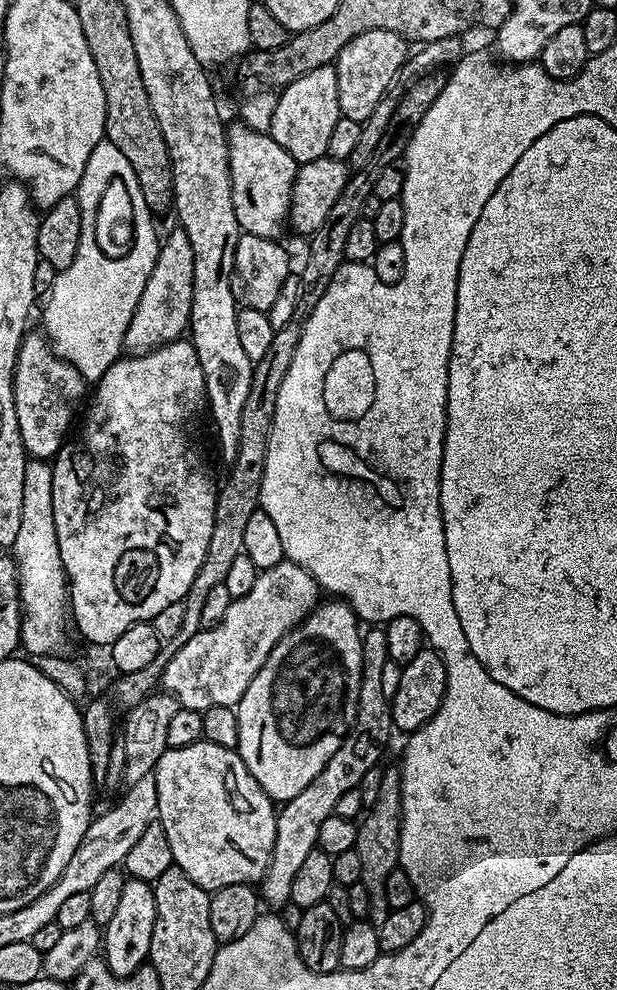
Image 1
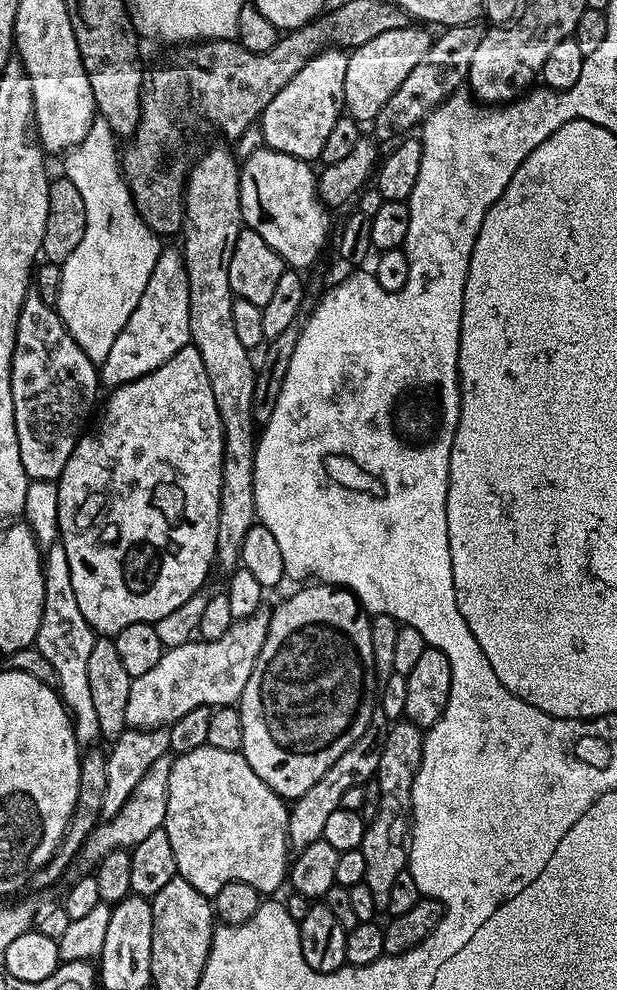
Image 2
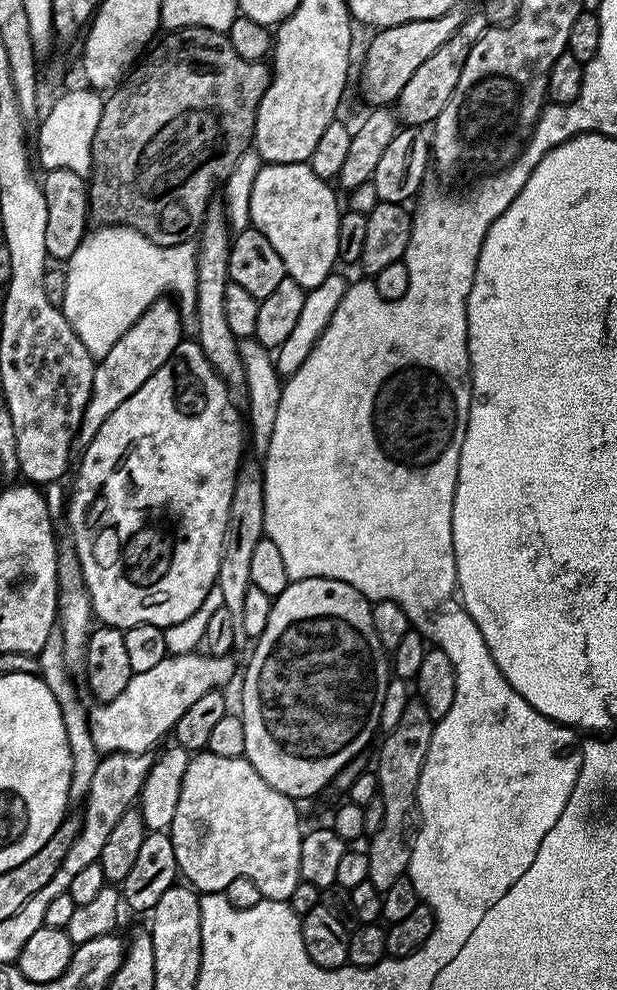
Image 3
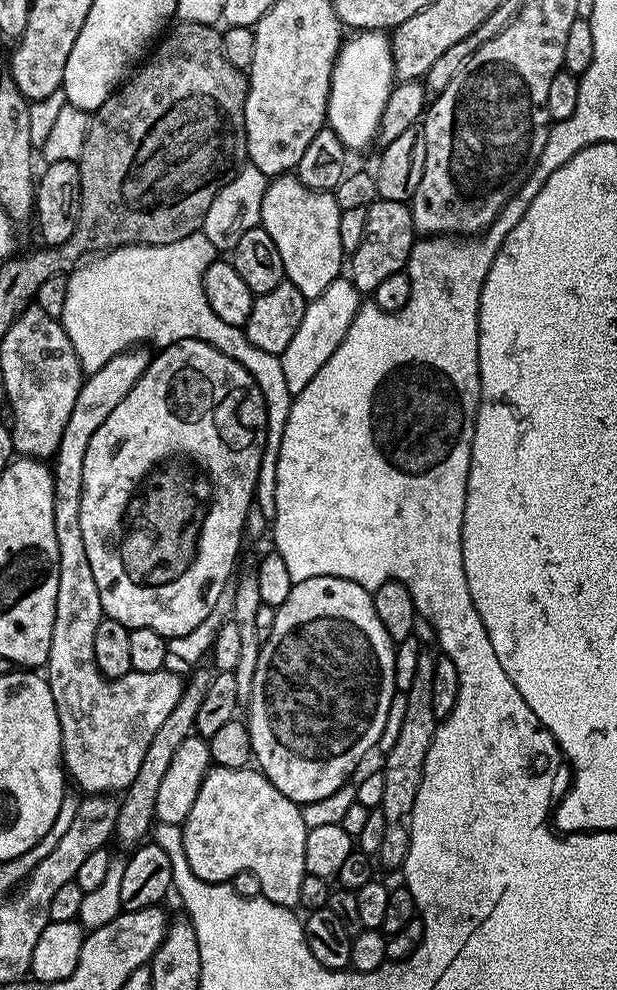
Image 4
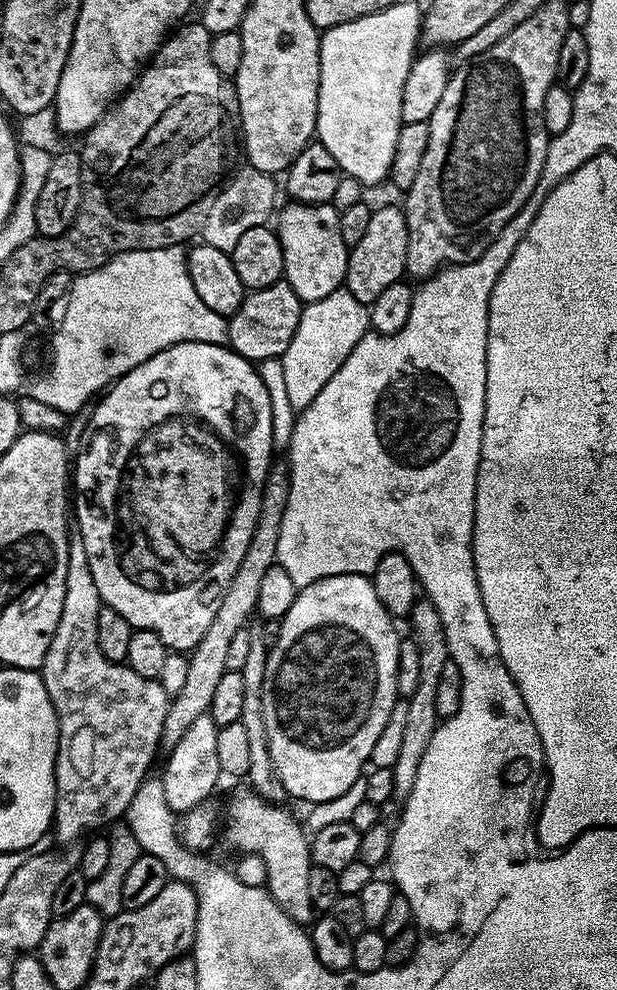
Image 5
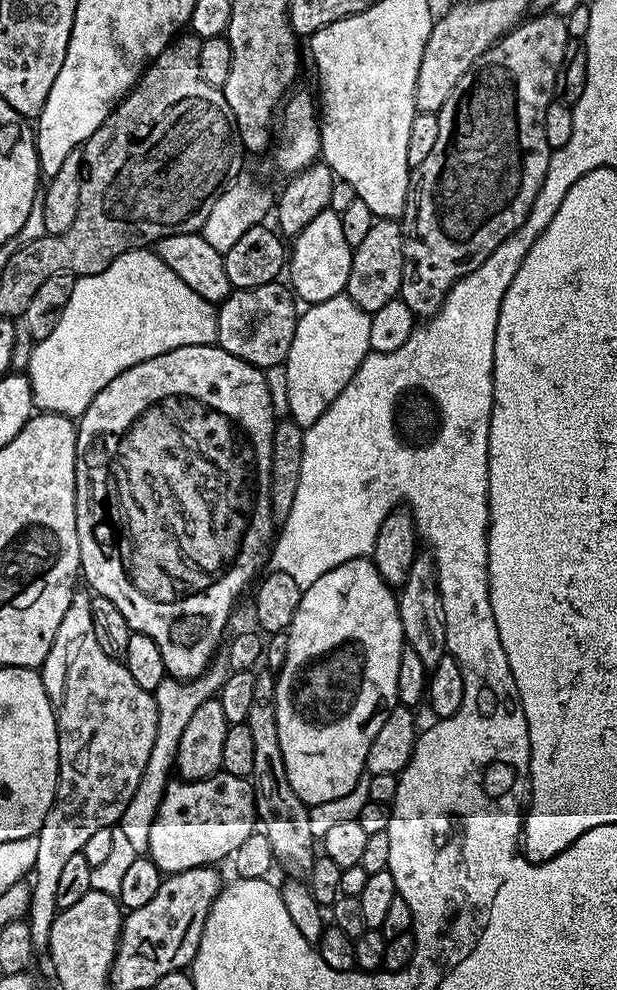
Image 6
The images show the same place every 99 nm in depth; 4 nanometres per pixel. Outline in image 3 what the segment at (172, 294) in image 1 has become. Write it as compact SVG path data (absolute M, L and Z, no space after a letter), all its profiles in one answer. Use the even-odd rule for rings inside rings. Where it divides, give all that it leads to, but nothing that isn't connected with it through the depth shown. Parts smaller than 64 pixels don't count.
M168 299L154 301L142 314L142 318L138 318L134 326L130 326L130 330L126 330L126 334L114 342L110 354L99 357L94 370L93 390L90 391L89 402L86 403L75 439L77 449L83 450L92 441L94 434L102 430L102 422L106 422L106 418L110 418L110 414L114 414L114 410L118 410L118 406L122 406L122 402L126 402L126 398L130 398L130 394L134 394L134 390L138 390L138 386L142 386L142 382L154 374L154 370L161 368L172 357L180 341L185 339L185 321L177 301Z

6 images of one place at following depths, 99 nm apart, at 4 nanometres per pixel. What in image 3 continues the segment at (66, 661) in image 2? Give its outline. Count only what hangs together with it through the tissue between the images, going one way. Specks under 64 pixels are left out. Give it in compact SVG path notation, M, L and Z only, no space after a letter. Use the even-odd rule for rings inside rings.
M58 630L52 631L50 637L46 640L46 644L40 653L37 653L36 657L40 666L38 674L46 682L46 686L50 688L50 692L55 696L55 701L58 702L59 709L62 710L63 725L66 727L67 744L70 746L71 754L71 780L70 790L68 791L68 803L71 807L76 808L88 797L91 779L94 778L101 755L97 747L94 746L93 735L89 732L89 711L87 707L84 708L78 692L68 676L70 675L70 670L65 662L64 643Z

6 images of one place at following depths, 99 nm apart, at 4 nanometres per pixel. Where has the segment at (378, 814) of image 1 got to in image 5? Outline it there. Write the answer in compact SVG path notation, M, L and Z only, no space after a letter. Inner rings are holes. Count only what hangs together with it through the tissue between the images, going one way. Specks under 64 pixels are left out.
M426 598L417 599L412 607L410 623L410 639L418 646L418 690L414 690L414 694L407 697L408 709L402 747L398 753L398 762L394 762L391 768L394 774L392 794L400 802L407 800L410 790L414 790L414 778L418 778L418 765L422 762L422 754L426 754L426 746L430 746L430 738L434 738L434 730L438 726L438 717L434 710L438 674L442 674L450 659L446 646L446 630L442 630L442 618L438 618L438 610L434 610L434 606Z

